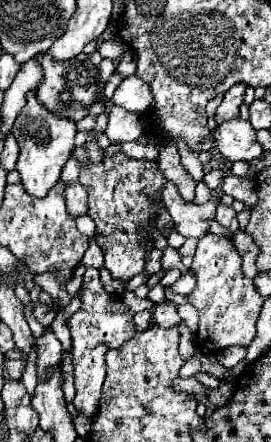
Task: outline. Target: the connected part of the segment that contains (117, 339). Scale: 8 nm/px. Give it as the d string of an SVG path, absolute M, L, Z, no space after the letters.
M88 268L82 284L82 306L68 320L72 336L72 354L74 354L74 378L76 378L76 396L74 406L78 412L92 416L98 408L100 388L106 376L106 352L122 346L136 334L134 316L126 310L126 306L114 296L108 294L102 284L96 268Z

